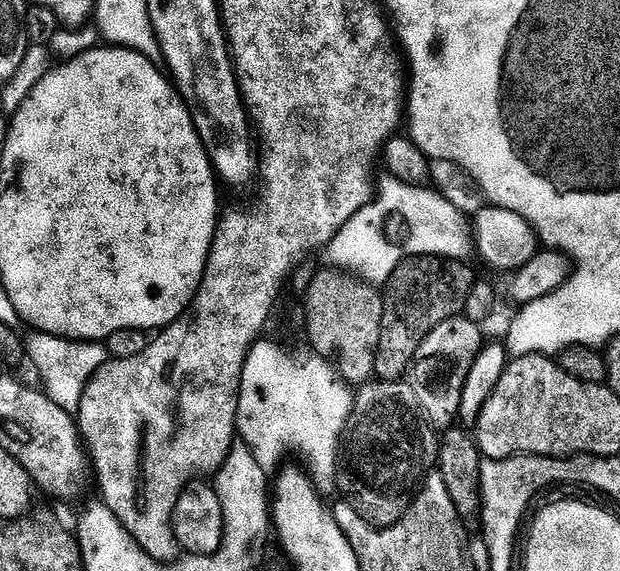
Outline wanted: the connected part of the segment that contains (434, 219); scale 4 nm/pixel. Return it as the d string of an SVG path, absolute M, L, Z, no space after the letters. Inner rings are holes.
M383 177L383 180L378 180L377 194L372 198L370 203L366 203L361 210L348 221L340 231L335 234L333 241L327 244L325 248L325 254L327 254L328 264L334 265L336 268L349 271L352 273L358 273L362 278L366 279L368 283L372 285L386 284L387 280L391 278L391 274L394 273L395 268L403 262L404 259L413 255L442 255L444 259L451 259L451 231L453 227L457 227L457 223L465 223L464 216L453 204L447 199L442 199L435 191L427 191L426 186L414 187L408 183L402 183L400 179L392 179L390 177Z

